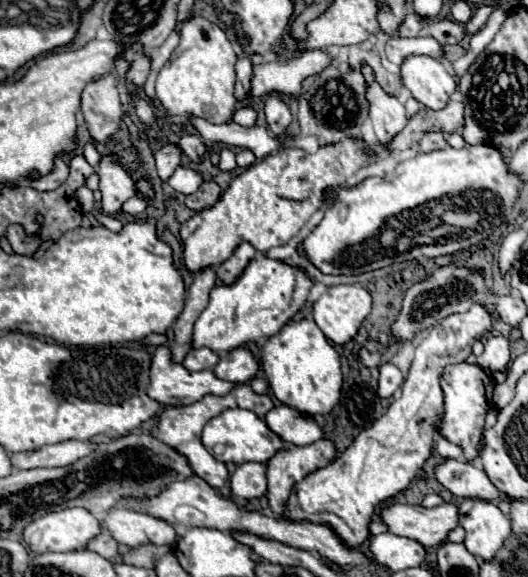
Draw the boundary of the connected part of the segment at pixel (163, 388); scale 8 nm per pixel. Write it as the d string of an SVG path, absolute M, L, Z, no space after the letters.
M156 346L154 352L152 352L148 396L154 398L154 400L158 400L160 404L166 404L166 406L192 404L192 402L200 400L206 394L226 396L226 392L230 392L232 388L234 388L234 384L230 384L226 380L218 380L212 370L202 370L202 372L190 372L190 370L186 370L182 364L178 364L178 362L172 360L172 352L170 352L168 346Z

